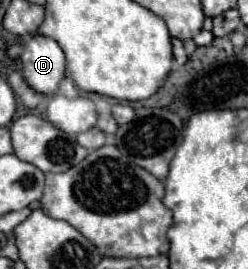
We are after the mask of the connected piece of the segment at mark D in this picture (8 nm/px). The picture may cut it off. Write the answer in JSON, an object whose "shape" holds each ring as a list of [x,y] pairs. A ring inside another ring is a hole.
{"shape":[[[30,37],[20,55],[22,77],[30,89],[42,95],[54,95],[64,79],[66,59],[60,45],[50,37]]]}

